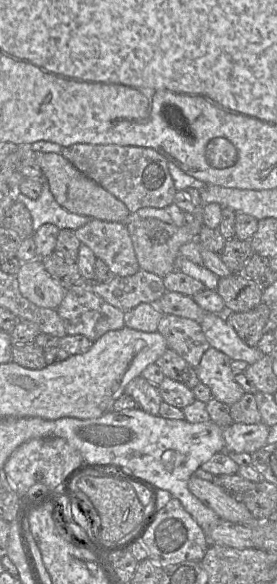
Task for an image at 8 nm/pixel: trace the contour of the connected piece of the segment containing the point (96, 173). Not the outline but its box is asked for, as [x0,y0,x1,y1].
[61,144,177,214]

